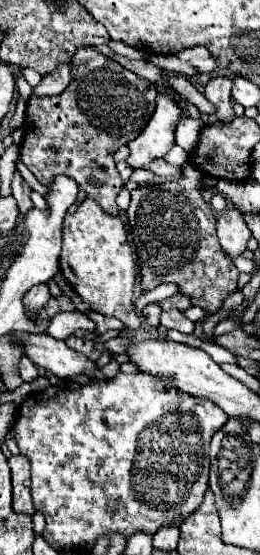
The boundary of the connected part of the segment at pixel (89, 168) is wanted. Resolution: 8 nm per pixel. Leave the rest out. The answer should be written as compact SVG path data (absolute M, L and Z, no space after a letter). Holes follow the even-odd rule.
M81 47L71 57L71 69L75 73L69 87L57 97L31 97L27 103L25 123L23 123L23 145L21 145L21 161L25 167L37 177L37 181L45 187L51 187L57 175L67 175L77 181L79 189L87 193L87 197L95 199L107 215L117 215L119 207L115 203L117 193L121 191L123 183L119 171L113 161L113 153L139 137L145 129L147 121L155 113L157 107L157 85L137 77L133 71L125 69L123 65L115 63L113 59L101 55L93 47ZM89 179L97 179L103 187L95 189L89 185Z

